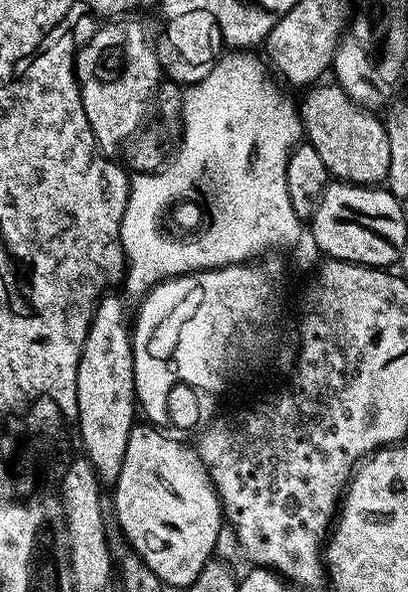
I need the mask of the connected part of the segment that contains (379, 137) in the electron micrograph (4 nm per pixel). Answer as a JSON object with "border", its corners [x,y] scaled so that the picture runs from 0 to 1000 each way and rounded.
{"border":[[[819,137],[784,139],[765,145],[752,157],[743,174],[738,167],[733,181],[733,198],[743,209],[748,235],[767,245],[767,252],[777,252],[787,272],[797,272],[797,285],[811,296],[814,304],[833,309],[870,309],[880,316],[917,316],[936,311],[953,292],[956,265],[953,228],[946,223],[941,203],[922,189],[875,177],[875,171],[865,171],[855,157],[841,154],[841,149]]]}

